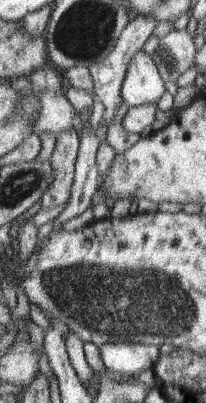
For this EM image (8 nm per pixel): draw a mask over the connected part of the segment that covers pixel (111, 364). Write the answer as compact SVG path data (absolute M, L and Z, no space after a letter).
M105 342L99 345L101 362L111 374L136 379L141 372L154 371L159 346L141 342Z

